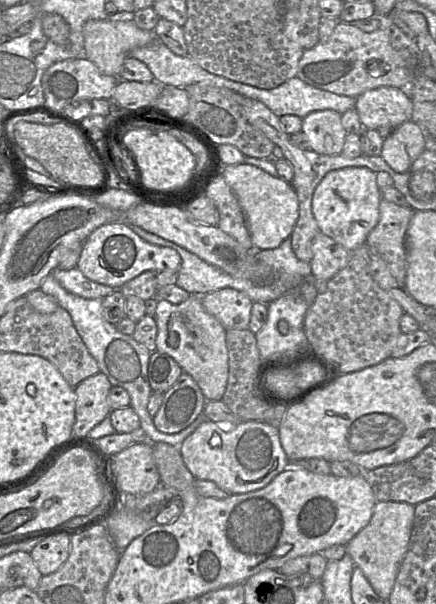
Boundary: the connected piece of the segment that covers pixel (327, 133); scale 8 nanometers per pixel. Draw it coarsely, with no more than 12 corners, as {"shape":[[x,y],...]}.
{"shape":[[334,110],[309,113],[301,131],[309,149],[339,155],[347,132]]}

